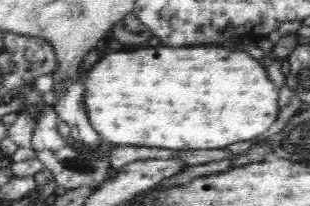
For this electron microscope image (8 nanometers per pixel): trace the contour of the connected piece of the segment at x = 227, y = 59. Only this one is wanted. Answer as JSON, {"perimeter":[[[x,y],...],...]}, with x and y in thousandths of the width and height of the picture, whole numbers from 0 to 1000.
{"perimeter":[[[429,233],[319,282],[258,379],[261,490],[300,626],[365,714],[539,718],[545,728],[668,728],[755,689],[829,670],[890,583],[900,437],[861,383],[848,311],[803,257],[758,262],[739,238]]]}

